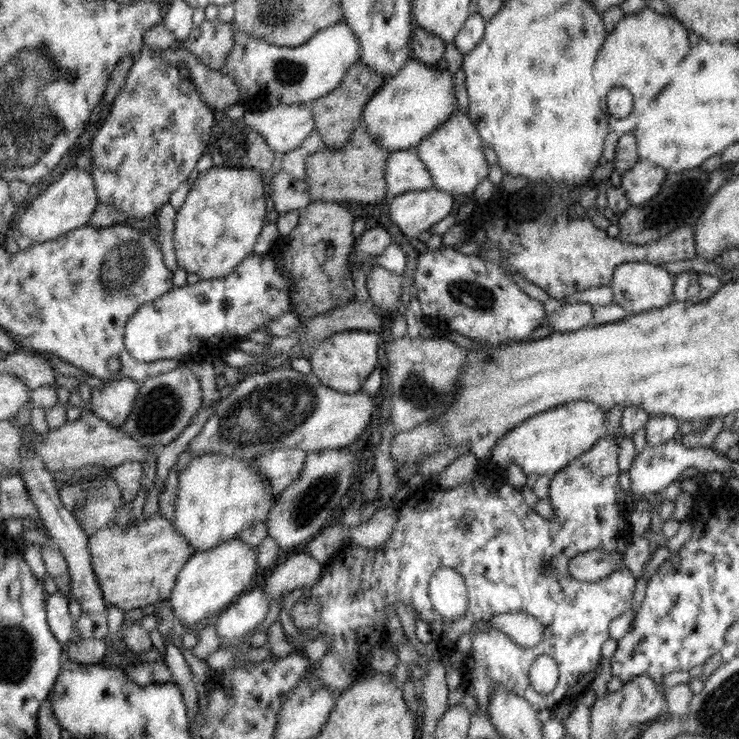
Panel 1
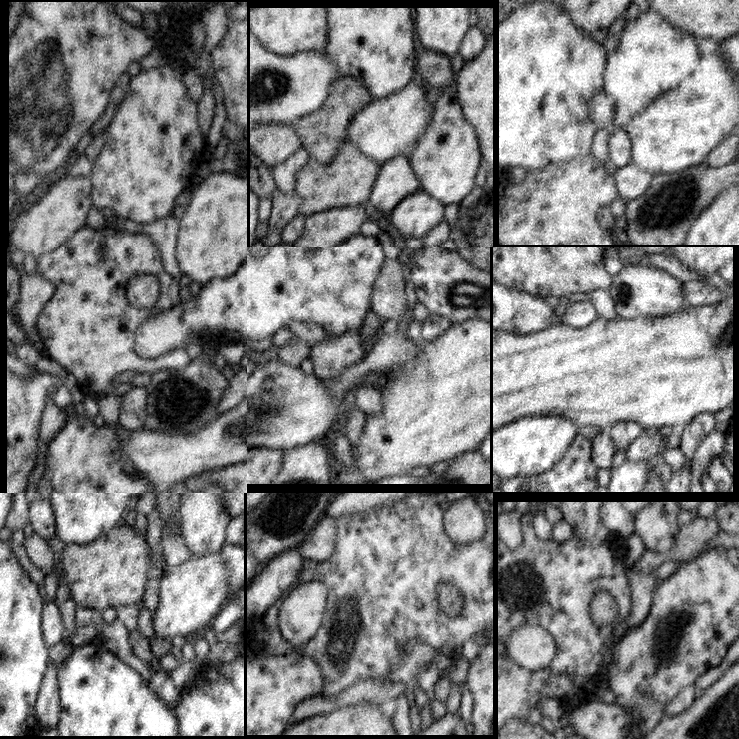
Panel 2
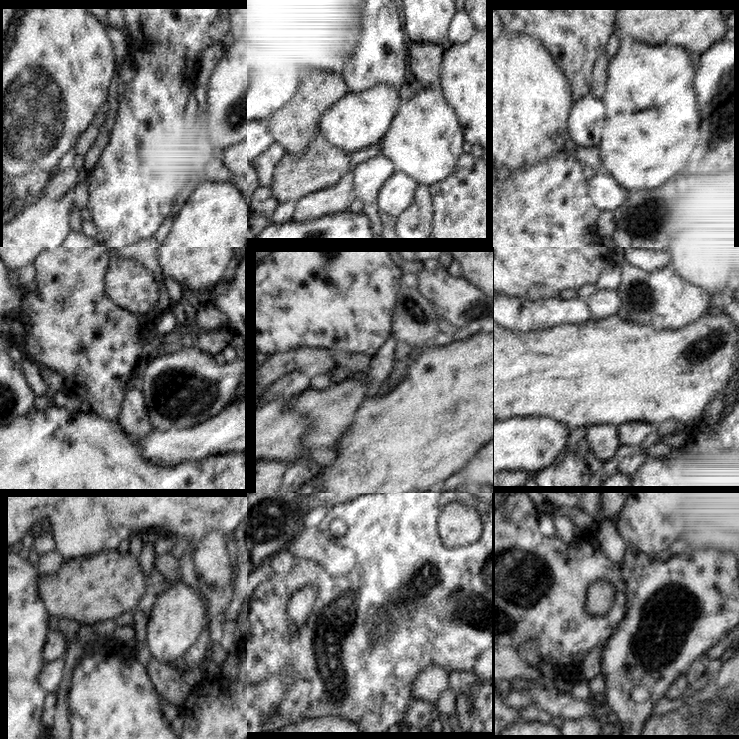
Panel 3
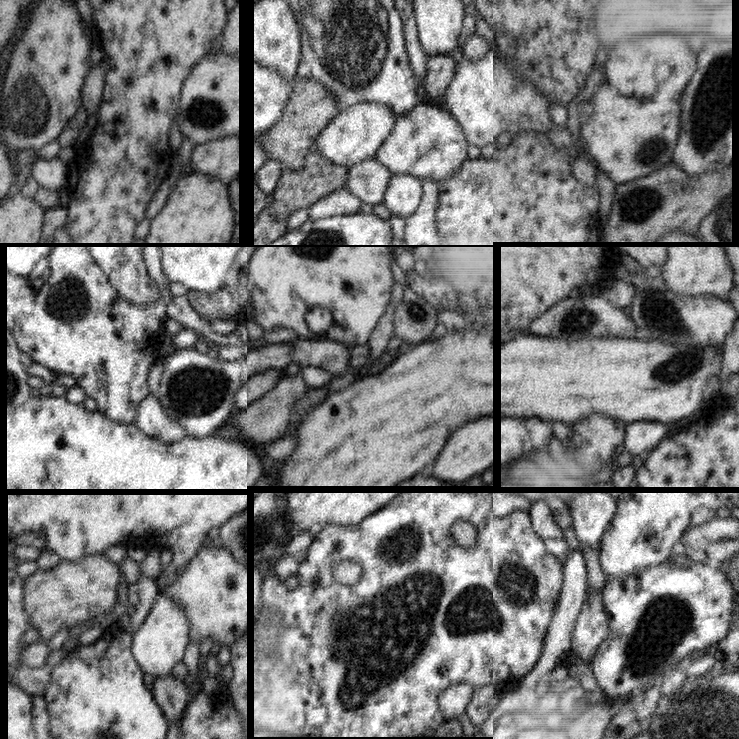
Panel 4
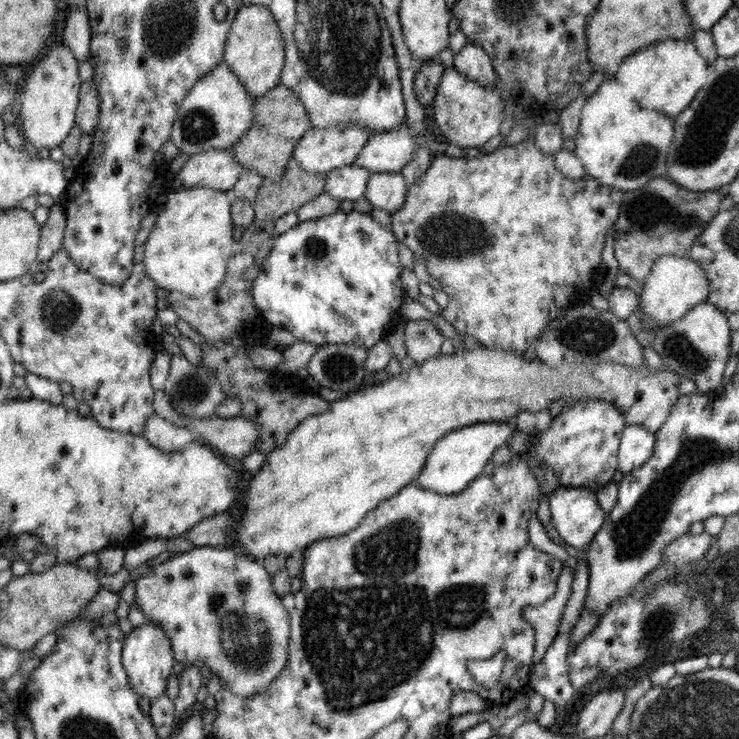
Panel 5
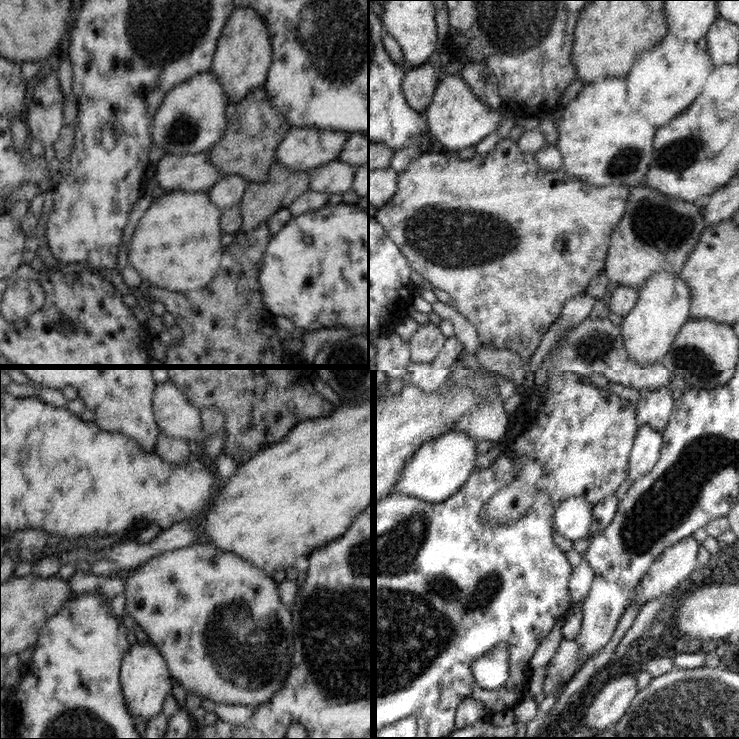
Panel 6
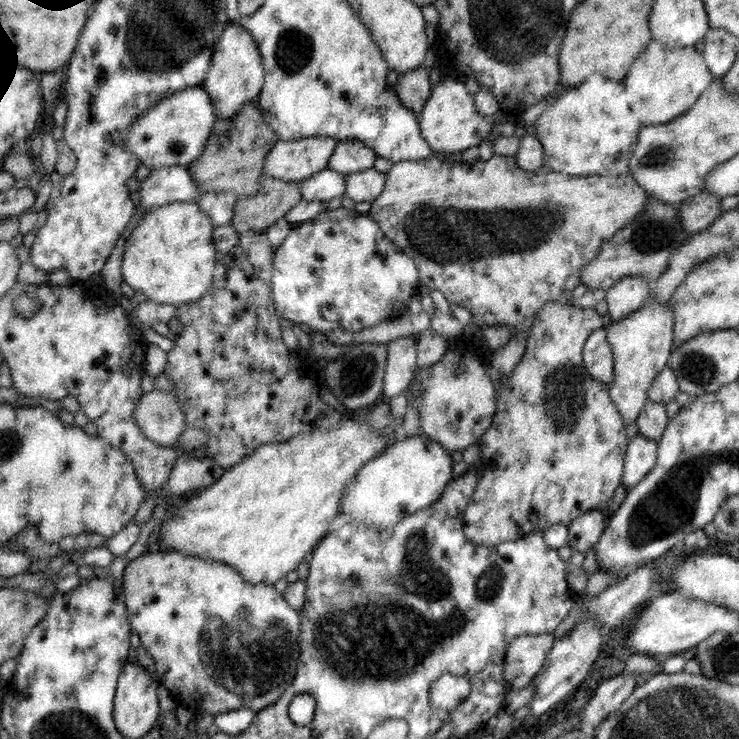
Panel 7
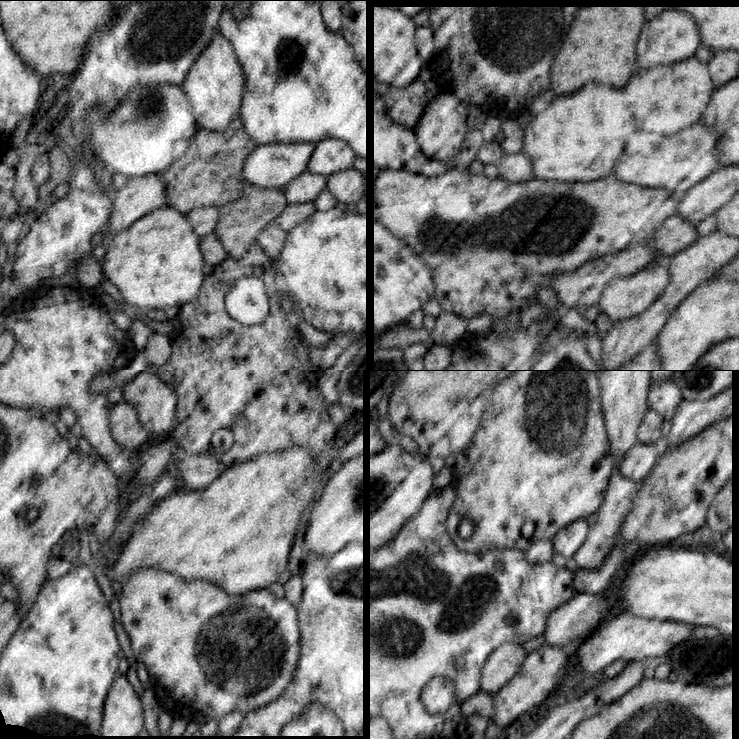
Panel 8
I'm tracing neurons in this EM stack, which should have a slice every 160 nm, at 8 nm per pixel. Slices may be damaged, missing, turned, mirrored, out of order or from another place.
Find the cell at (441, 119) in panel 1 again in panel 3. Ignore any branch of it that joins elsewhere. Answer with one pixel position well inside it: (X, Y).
(359, 120)

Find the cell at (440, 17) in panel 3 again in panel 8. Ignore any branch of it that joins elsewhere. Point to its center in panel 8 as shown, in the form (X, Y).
(385, 36)

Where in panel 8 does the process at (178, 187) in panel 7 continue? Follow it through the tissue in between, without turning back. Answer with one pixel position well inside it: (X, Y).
(141, 196)

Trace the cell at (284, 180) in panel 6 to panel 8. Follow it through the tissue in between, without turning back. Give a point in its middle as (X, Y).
(241, 222)

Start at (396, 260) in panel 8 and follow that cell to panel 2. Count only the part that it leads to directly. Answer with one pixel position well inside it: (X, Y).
(275, 280)

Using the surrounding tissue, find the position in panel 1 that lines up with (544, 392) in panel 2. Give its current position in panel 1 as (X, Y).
(551, 393)

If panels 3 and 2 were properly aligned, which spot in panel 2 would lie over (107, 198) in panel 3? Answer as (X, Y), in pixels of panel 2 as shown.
(112, 190)

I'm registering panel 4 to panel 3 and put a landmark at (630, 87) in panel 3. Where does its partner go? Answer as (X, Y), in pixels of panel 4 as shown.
(628, 72)

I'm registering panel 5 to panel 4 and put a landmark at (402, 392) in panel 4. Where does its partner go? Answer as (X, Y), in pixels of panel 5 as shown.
(402, 399)

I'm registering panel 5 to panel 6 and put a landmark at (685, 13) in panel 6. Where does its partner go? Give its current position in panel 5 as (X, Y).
(685, 12)

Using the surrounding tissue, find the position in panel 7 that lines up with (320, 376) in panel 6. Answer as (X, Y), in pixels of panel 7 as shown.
(320, 377)

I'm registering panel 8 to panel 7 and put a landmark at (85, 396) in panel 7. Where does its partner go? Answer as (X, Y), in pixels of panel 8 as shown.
(78, 393)

